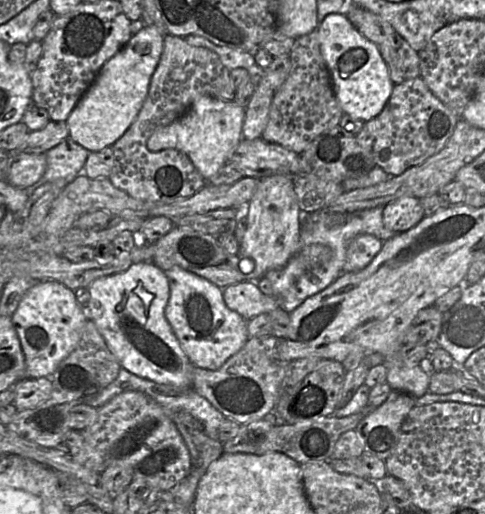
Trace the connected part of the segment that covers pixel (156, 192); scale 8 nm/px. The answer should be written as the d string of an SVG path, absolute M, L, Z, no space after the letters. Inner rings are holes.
M166 34L163 52L152 75L148 95L142 108L124 135L112 145L114 165L108 177L112 184L135 199L162 203L184 200L200 191L207 181L184 152L174 148L152 152L147 148L147 141L155 130L180 118L201 96L234 101L236 92L229 73L230 71L223 65L215 52L204 47L192 46L182 37Z

